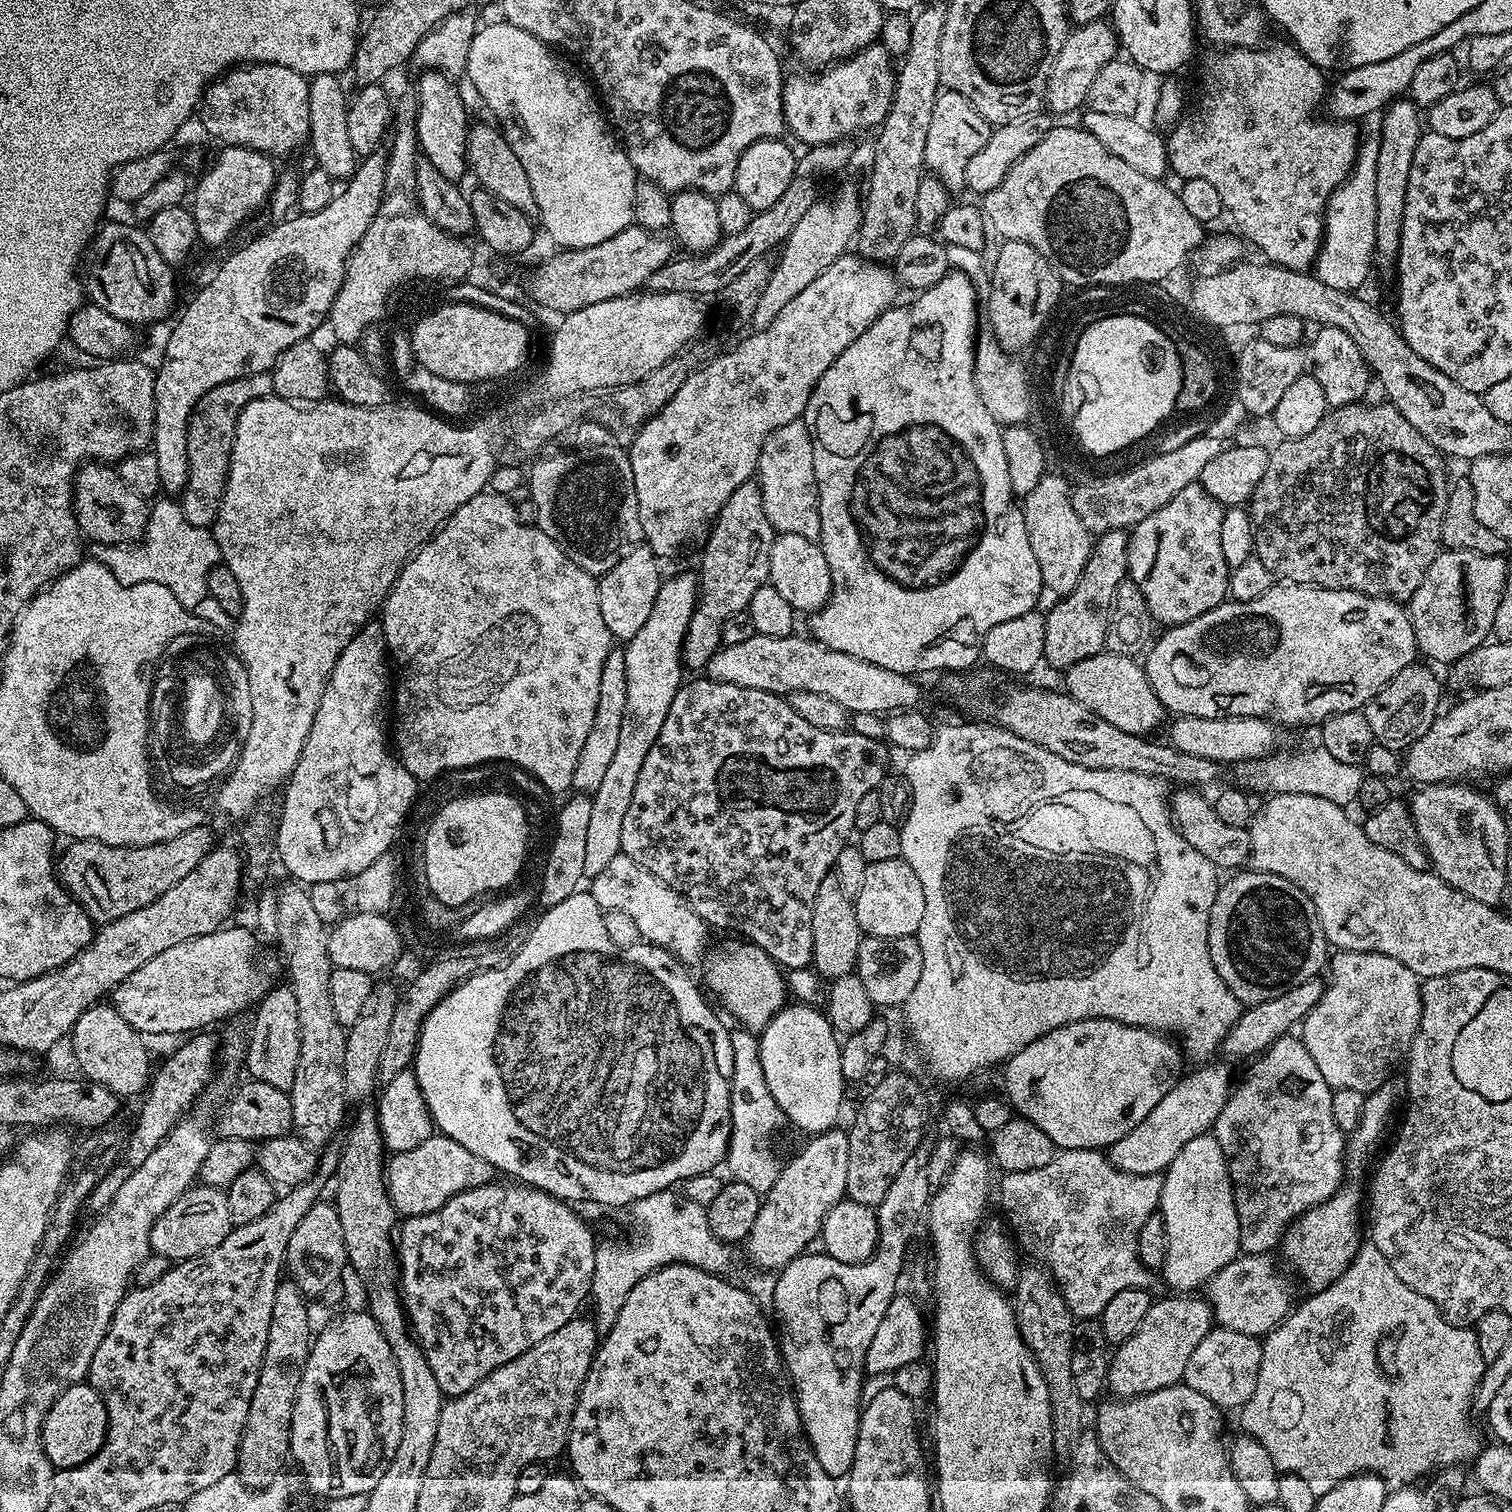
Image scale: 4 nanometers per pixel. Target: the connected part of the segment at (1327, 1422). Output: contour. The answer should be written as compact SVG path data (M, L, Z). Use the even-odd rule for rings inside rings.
M1371 1242L1361 1243L1348 1269L1329 1288L1324 1288L1321 1292L1312 1292L1309 1297L1309 1300L1304 1300L1301 1304L1299 1301L1288 1313L1287 1318L1273 1332L1263 1337L1260 1346L1262 1366L1258 1366L1258 1386L1254 1386L1254 1394L1250 1394L1250 1398L1238 1412L1240 1424L1244 1427L1241 1429L1258 1442L1262 1442L1266 1454L1270 1454L1274 1466L1281 1473L1299 1476L1318 1497L1334 1490L1338 1482L1358 1476L1361 1472L1378 1475L1389 1486L1408 1486L1413 1482L1423 1481L1437 1466L1464 1466L1475 1461L1480 1455L1482 1444L1481 1441L1476 1441L1476 1432L1468 1421L1468 1412L1473 1411L1472 1395L1475 1394L1478 1382L1482 1378L1486 1362L1482 1358L1482 1350L1478 1350L1478 1338L1471 1327L1451 1324L1440 1313L1436 1304L1430 1302L1430 1298L1422 1298L1422 1294L1410 1290L1410 1286L1406 1286L1406 1282L1402 1282L1402 1278L1398 1278L1398 1274L1390 1270L1386 1254L1382 1254L1382 1250L1378 1250L1378 1246Z

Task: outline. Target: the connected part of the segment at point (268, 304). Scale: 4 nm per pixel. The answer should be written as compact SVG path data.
M377 150L369 156L363 157L356 165L354 175L348 177L346 183L333 196L330 206L326 206L323 210L317 212L305 212L303 214L293 215L291 218L281 219L276 222L269 232L261 234L257 240L250 241L246 246L238 249L234 254L230 255L224 264L217 270L216 274L206 283L189 302L186 310L175 324L164 348L160 366L155 371L154 384L154 400L155 400L155 424L152 427L152 439L150 448L155 454L158 467L158 478L161 491L168 496L181 495L186 487L188 476L190 474L188 462L188 432L191 424L192 412L199 401L212 388L220 386L228 381L243 378L244 376L262 374L263 372L271 373L272 367L276 365L276 360L286 350L290 350L290 346L294 346L294 342L299 340L307 340L313 335L319 324L323 325L328 318L328 311L332 308L334 298L338 294L338 290L344 281L344 275L348 269L348 260L352 256L352 252L356 249L356 243L362 238L362 234L366 234L366 230L370 230L370 226L381 215L382 208L380 203L384 200L384 192L386 193L386 166L388 165L388 157L383 151Z

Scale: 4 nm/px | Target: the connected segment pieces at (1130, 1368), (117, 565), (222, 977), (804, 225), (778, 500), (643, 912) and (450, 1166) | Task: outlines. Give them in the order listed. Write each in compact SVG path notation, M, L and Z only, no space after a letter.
M1196 1294L1168 1295L1172 1296L1153 1299L1138 1330L1134 1330L1132 1337L1117 1345L1111 1353L1106 1388L1113 1397L1141 1396L1181 1383L1186 1374L1186 1362L1190 1362L1190 1354L1194 1354L1198 1342L1202 1342L1202 1338L1212 1331L1212 1307L1207 1299L1200 1297L1199 1300Z
M160 498L149 507L148 530L144 539L135 544L97 544L94 558L120 584L141 584L158 582L182 602L189 610L194 610L198 602L208 595L208 575L221 563L220 547L216 537L208 528L194 526L188 522L181 505L172 498Z
M225 926L216 932L178 942L170 950L162 950L146 966L138 966L130 978L126 978L110 994L113 1008L126 1018L135 1032L152 1036L172 1036L175 1032L195 1034L216 1024L227 1016L236 1016L243 1008L251 1009L270 987L266 973L260 969L260 956L256 953L256 936L248 928Z
M844 184L829 200L817 199L806 214L798 221L798 226L790 230L788 239L784 241L779 249L780 261L775 261L770 282L766 282L766 290L762 290L762 298L758 298L758 310L754 310L751 327L759 330L770 326L774 318L790 302L790 298L795 298L830 262L834 262L849 251L850 245L855 241L860 231L860 218L862 215L862 196L856 193L856 188L852 184Z
M803 419L778 426L766 438L760 455L758 483L766 518L777 533L802 534L802 538L819 541L820 507L814 482L814 446Z
M616 854L613 860L604 864L604 869L592 880L590 891L594 902L604 912L622 910L634 918L641 937L647 943L657 944L672 953L681 964L692 966L692 963L704 952L704 939L710 933L709 925L700 919L680 893L663 884L657 876L650 874L634 858Z
M434 1134L426 1138L414 1150L406 1150L389 1155L386 1160L386 1179L388 1197L401 1217L430 1214L459 1192L477 1188L483 1184L491 1184L494 1180L494 1169L486 1158L478 1158L478 1154L470 1154L466 1146L454 1142L454 1138Z

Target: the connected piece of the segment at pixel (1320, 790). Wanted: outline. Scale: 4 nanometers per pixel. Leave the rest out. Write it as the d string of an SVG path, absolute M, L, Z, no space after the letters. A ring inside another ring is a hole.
M1319 746L1304 748L1301 752L1277 750L1271 756L1263 756L1261 760L1241 763L1238 770L1244 779L1245 789L1257 788L1258 791L1264 792L1263 794L1314 794L1341 806L1348 806L1351 800L1353 803L1359 797L1360 787L1366 775L1361 765L1338 762L1338 758L1326 754L1326 750Z

